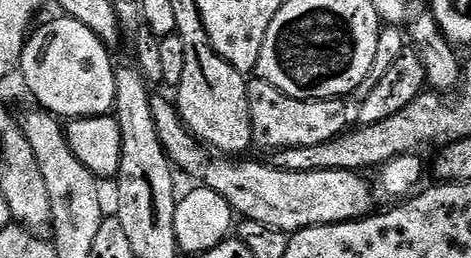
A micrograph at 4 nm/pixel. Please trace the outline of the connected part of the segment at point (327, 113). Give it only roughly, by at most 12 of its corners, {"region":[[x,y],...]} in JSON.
{"region":[[249,82],[254,143],[276,152],[350,129],[345,98],[295,100]]}

